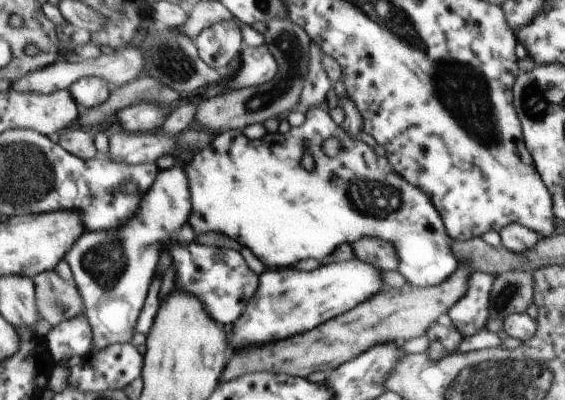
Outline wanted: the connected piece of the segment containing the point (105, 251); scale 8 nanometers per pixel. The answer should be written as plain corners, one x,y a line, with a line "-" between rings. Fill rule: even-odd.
182,167
158,170
156,179
150,185
150,193
146,193
146,201
142,201
142,209
134,213
128,225
122,225
120,231
86,232
65,257
83,293
86,317
93,329
93,349
97,352
134,339
135,324
143,309
160,249
186,223
190,213
188,179

